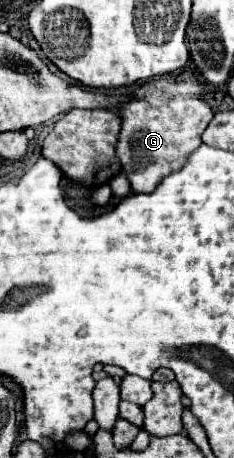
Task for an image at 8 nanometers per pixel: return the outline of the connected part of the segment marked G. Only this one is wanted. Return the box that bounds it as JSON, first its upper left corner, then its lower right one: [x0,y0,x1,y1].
[116,78,214,194]

